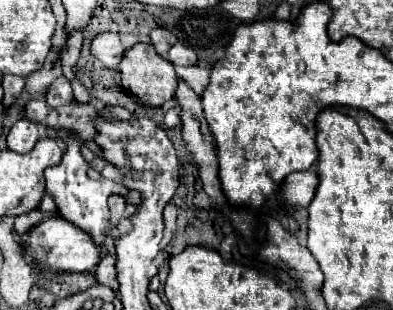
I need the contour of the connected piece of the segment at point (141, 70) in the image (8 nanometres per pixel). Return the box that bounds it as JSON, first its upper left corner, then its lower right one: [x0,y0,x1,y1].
[119,44,179,108]

